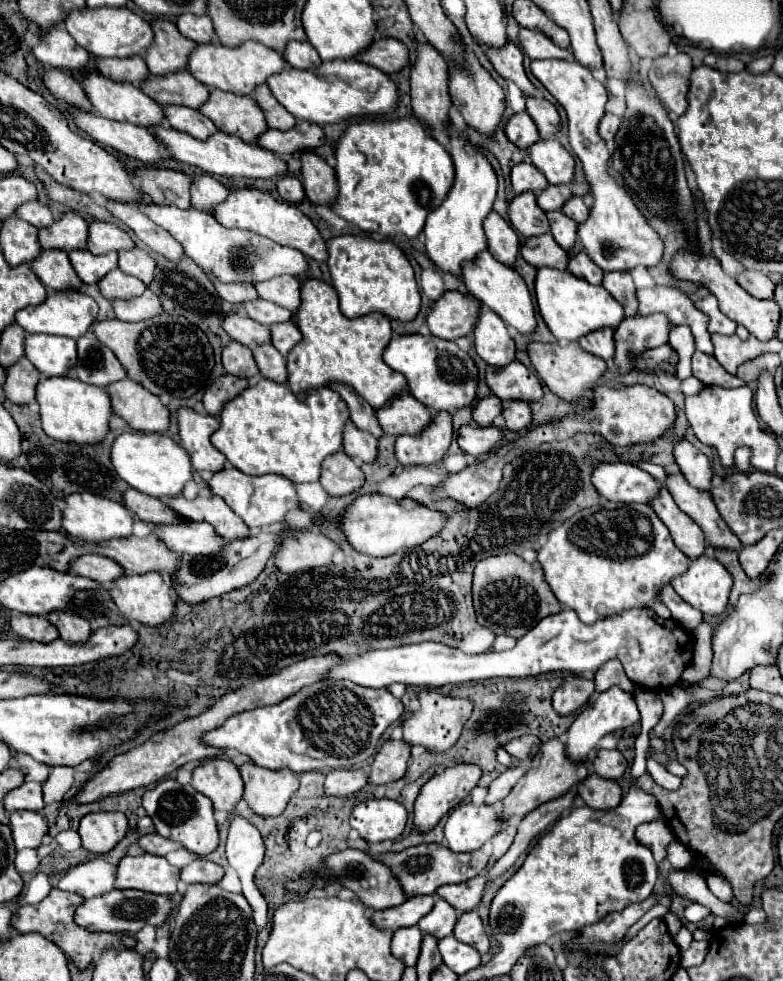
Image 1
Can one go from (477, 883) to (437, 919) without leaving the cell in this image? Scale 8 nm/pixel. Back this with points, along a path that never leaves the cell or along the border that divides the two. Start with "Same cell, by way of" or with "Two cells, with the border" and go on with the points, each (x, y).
Two cells, with the border (436, 898), (443, 898), (446, 902), (448, 902), (448, 904), (450, 904), (450, 906), (453, 906), (456, 909), (456, 912), (459, 912), (459, 914)

